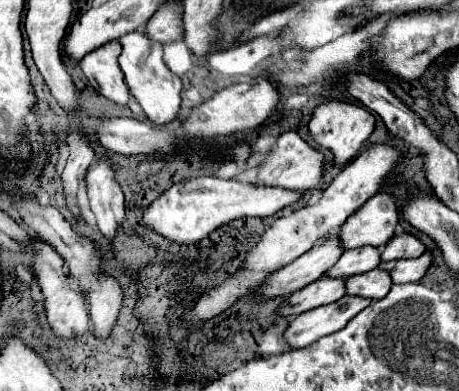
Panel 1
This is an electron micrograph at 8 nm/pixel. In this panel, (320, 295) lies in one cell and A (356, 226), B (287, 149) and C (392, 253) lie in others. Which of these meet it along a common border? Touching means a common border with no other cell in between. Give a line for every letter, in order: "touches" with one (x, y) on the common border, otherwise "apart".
A: apart
B: apart
C: apart

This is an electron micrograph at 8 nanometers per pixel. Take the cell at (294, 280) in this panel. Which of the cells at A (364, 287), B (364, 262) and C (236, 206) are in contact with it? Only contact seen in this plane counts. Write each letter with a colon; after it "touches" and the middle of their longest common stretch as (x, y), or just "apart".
A: apart
B: touches (333, 263)
C: apart

